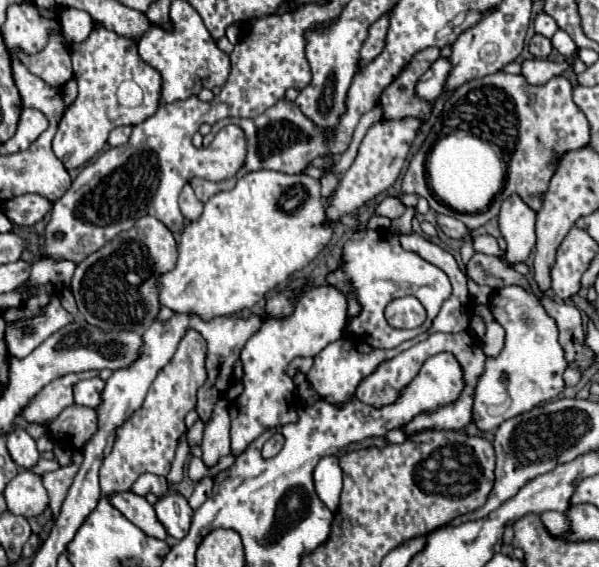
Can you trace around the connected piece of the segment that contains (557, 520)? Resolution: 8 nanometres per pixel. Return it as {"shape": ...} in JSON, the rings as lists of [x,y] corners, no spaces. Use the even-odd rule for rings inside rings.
{"shape":[[[546,511],[546,513],[540,515],[540,519],[542,519],[542,523],[546,525],[546,529],[548,529],[550,533],[554,533],[556,537],[568,531],[568,519],[564,517],[564,513],[558,513],[558,511]]]}

